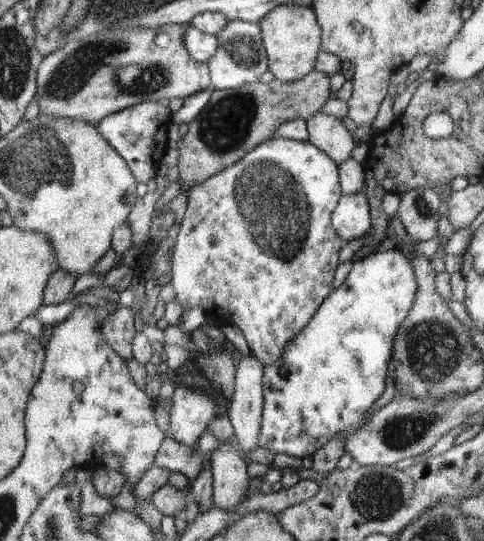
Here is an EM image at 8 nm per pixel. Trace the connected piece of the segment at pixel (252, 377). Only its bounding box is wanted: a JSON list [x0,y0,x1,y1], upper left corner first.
[226,353,264,454]

